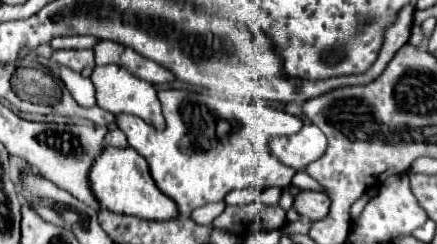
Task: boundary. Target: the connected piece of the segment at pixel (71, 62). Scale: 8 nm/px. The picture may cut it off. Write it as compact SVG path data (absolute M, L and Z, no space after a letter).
M72 49L72 51L54 51L52 59L58 65L70 67L72 71L82 71L84 67L94 67L92 49Z

